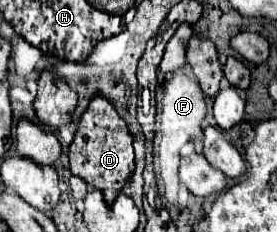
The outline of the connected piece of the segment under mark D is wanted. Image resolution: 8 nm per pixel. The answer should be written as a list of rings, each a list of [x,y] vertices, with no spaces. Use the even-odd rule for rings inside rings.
[[[97,96],[85,110],[75,140],[69,146],[69,168],[73,176],[79,176],[91,188],[101,190],[107,206],[111,206],[119,192],[123,190],[123,186],[131,182],[135,168],[133,138],[127,130],[127,124],[119,118],[117,110],[109,104],[109,100]]]

